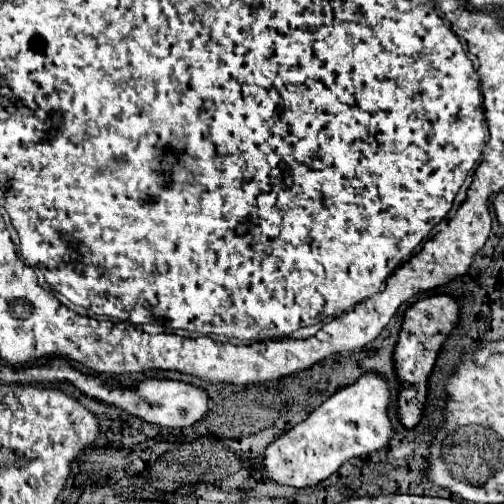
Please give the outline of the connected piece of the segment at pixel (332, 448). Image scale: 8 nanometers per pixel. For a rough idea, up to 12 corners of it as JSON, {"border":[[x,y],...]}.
{"border":[[368,372],[266,448],[264,478],[308,488],[394,434]]}

